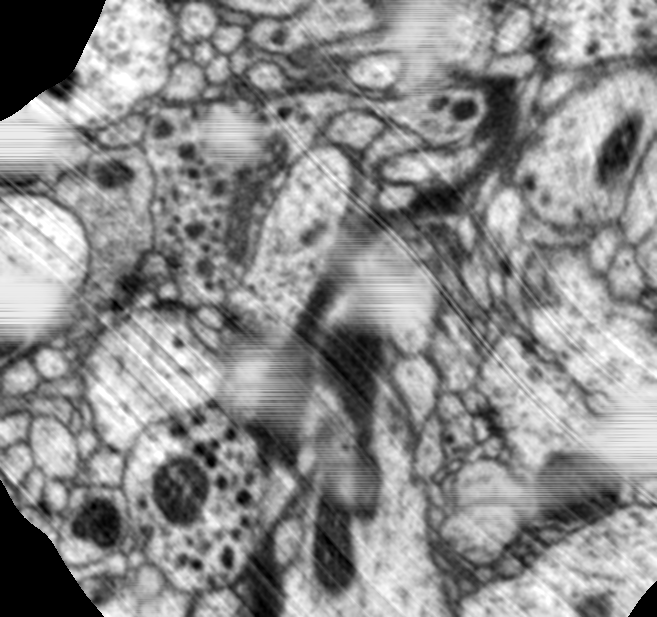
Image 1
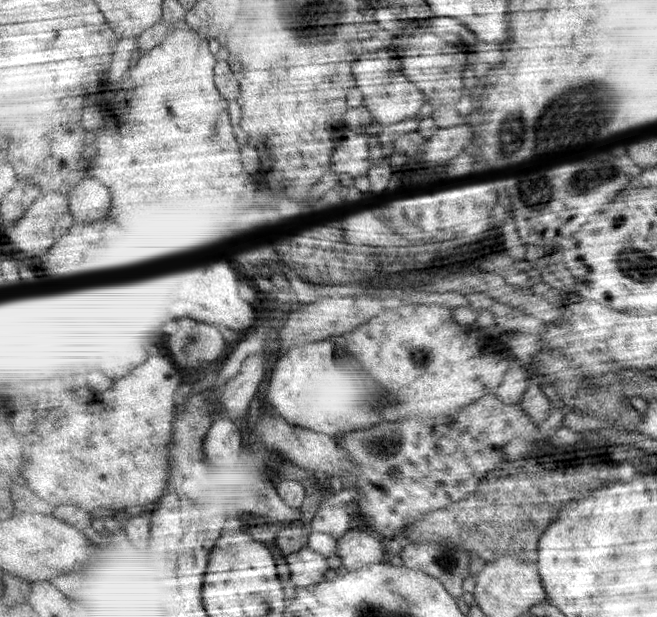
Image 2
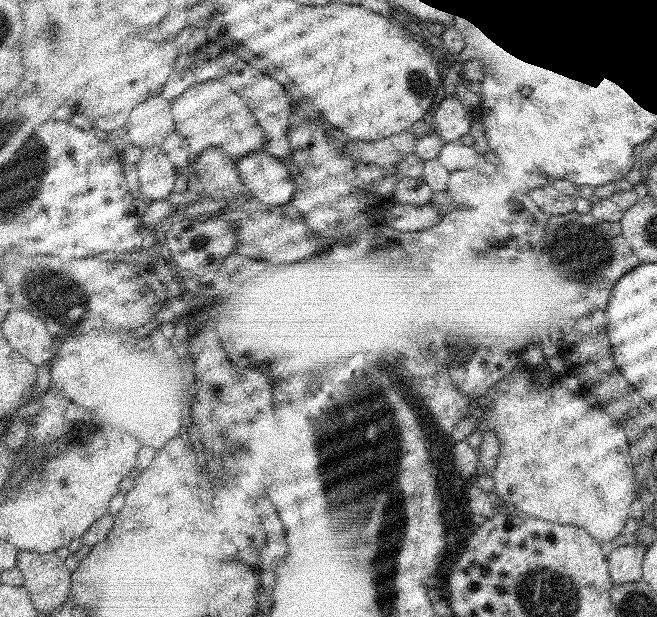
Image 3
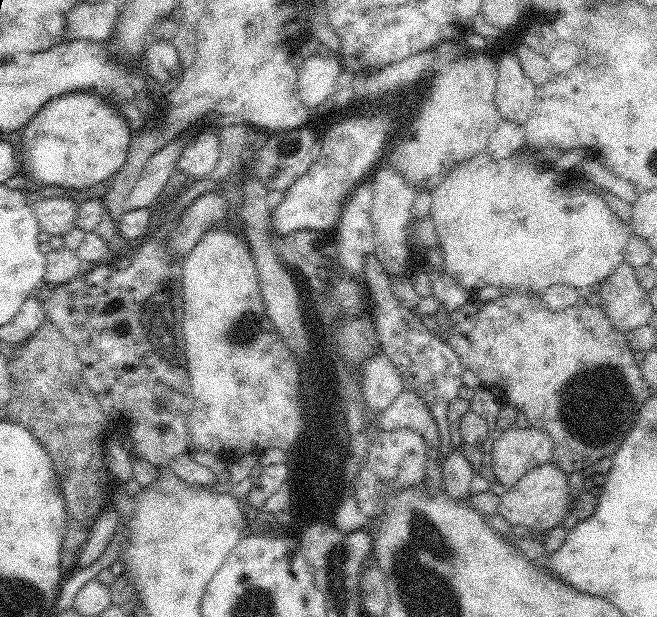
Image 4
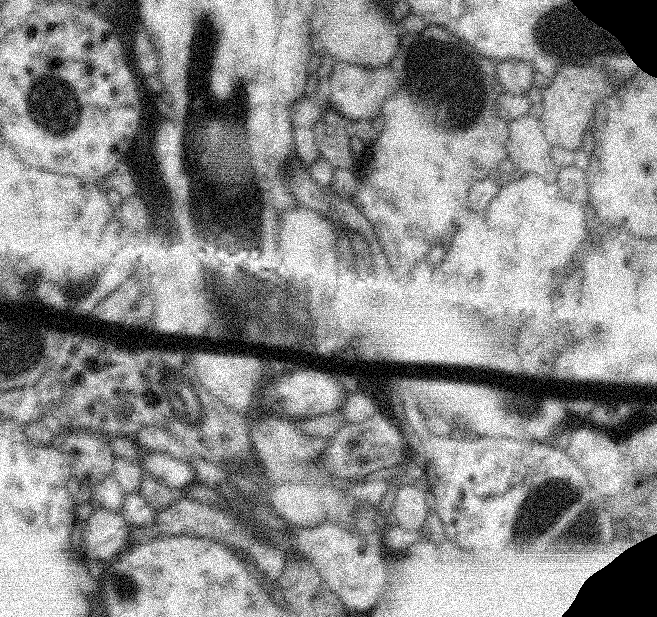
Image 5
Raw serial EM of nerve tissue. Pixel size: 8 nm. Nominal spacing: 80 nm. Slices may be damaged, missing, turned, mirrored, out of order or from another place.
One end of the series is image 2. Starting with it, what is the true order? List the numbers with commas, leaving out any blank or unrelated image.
2, 4, 1, 5, 3

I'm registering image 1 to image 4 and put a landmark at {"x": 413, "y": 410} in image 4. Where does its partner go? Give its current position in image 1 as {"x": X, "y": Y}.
{"x": 418, "y": 378}

